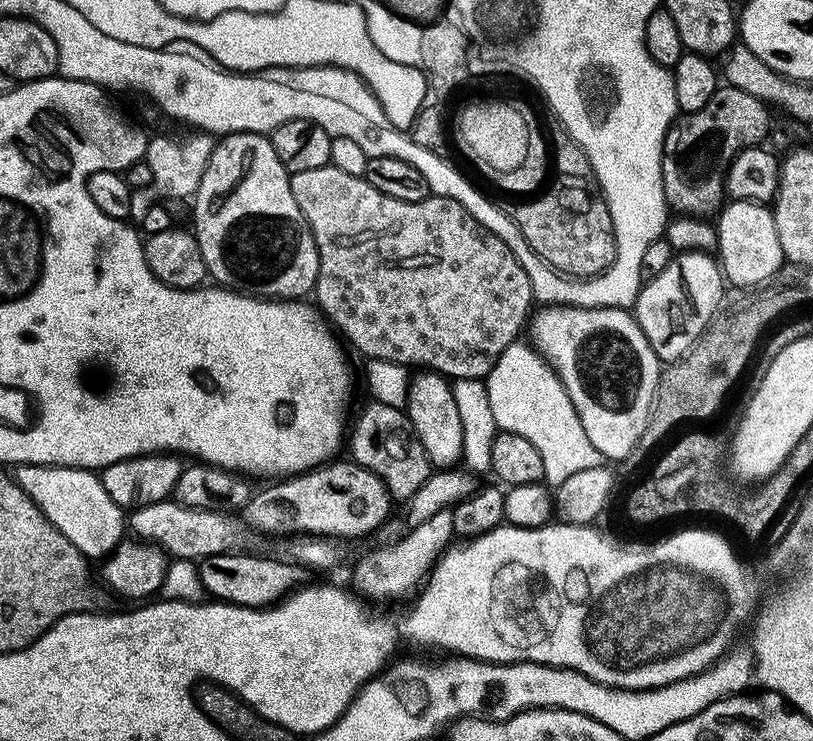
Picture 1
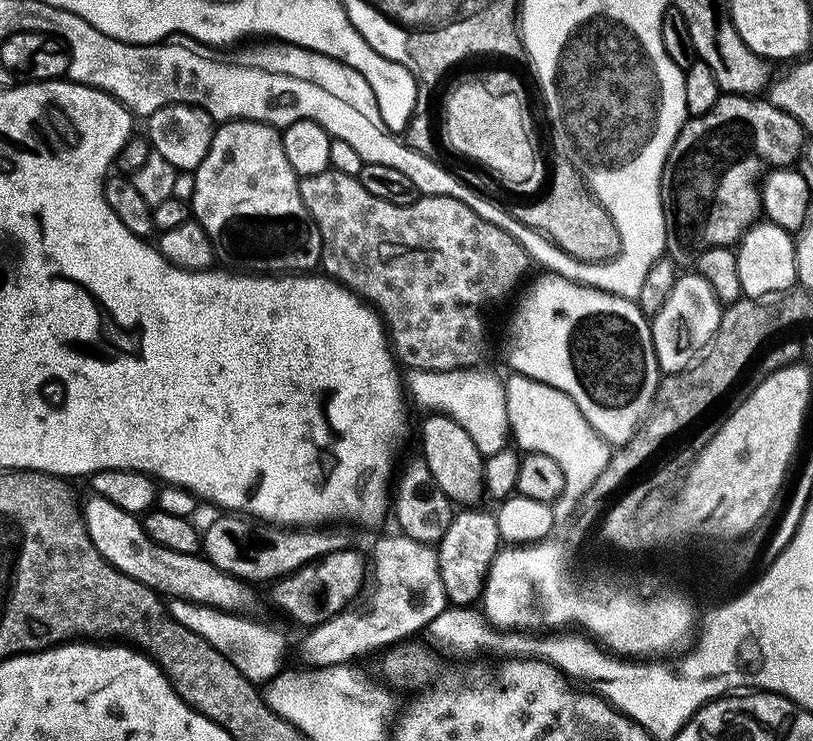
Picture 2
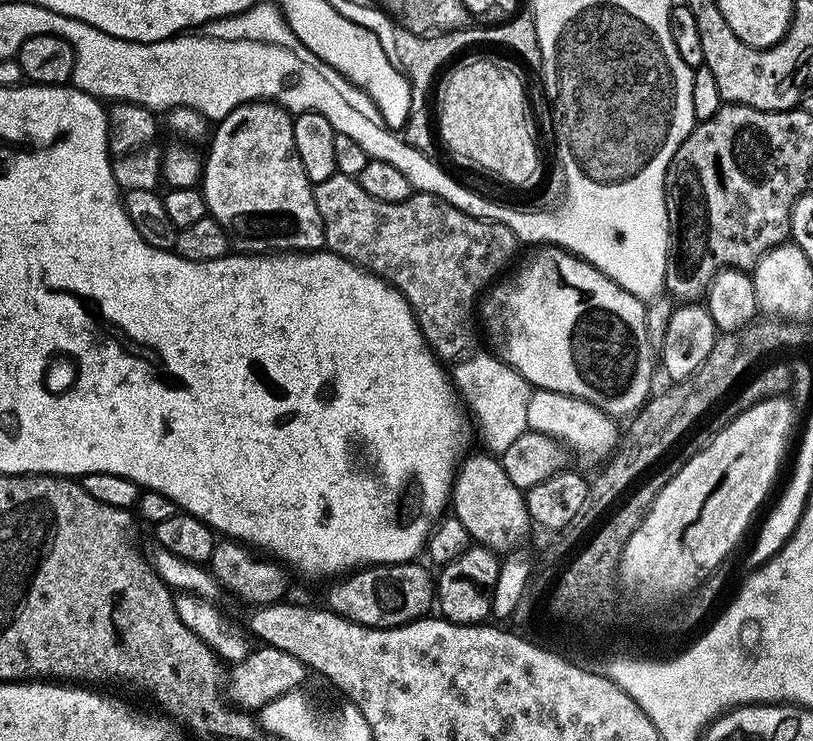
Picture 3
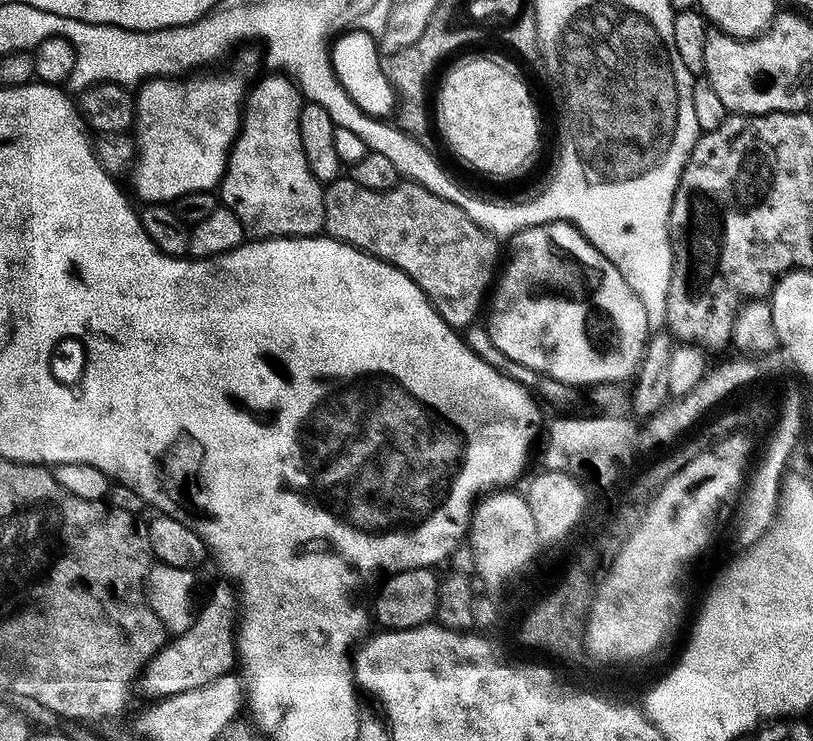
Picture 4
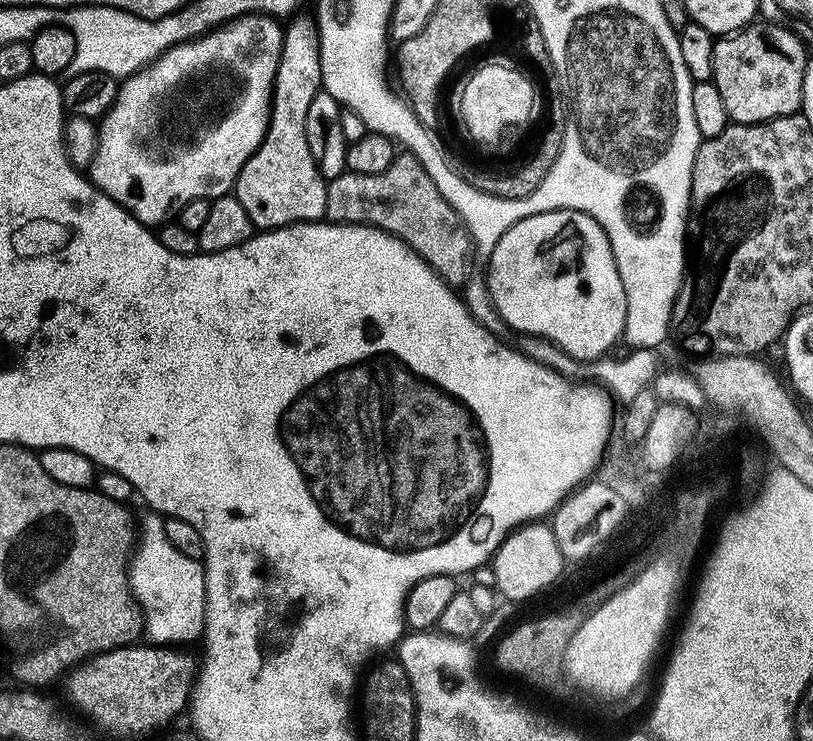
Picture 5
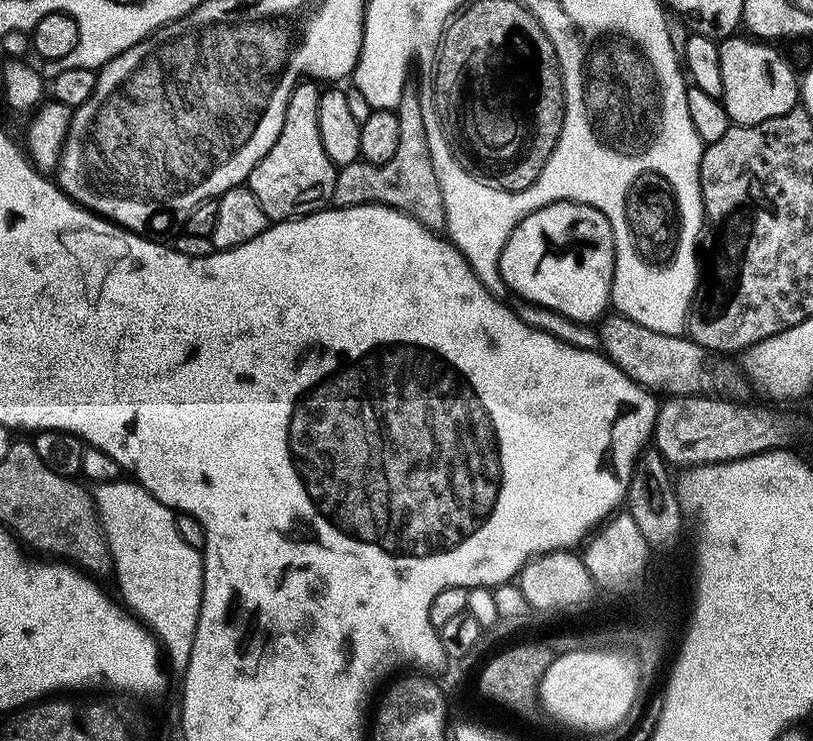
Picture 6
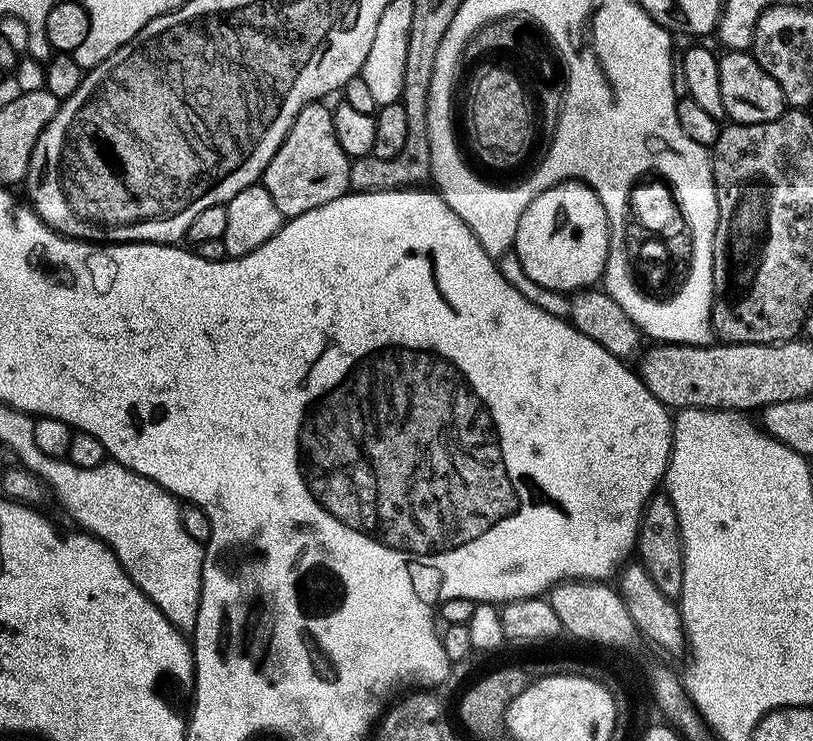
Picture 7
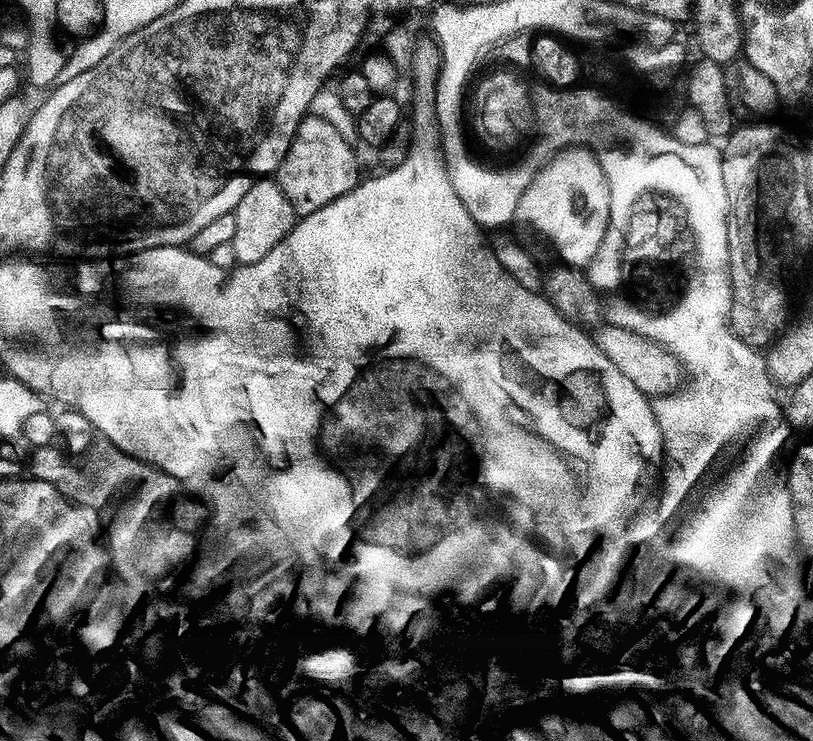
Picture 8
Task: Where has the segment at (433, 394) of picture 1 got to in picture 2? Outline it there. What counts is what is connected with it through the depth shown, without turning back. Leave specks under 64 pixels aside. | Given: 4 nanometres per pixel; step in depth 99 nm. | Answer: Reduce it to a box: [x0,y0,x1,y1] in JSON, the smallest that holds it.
[422,414,486,506]

